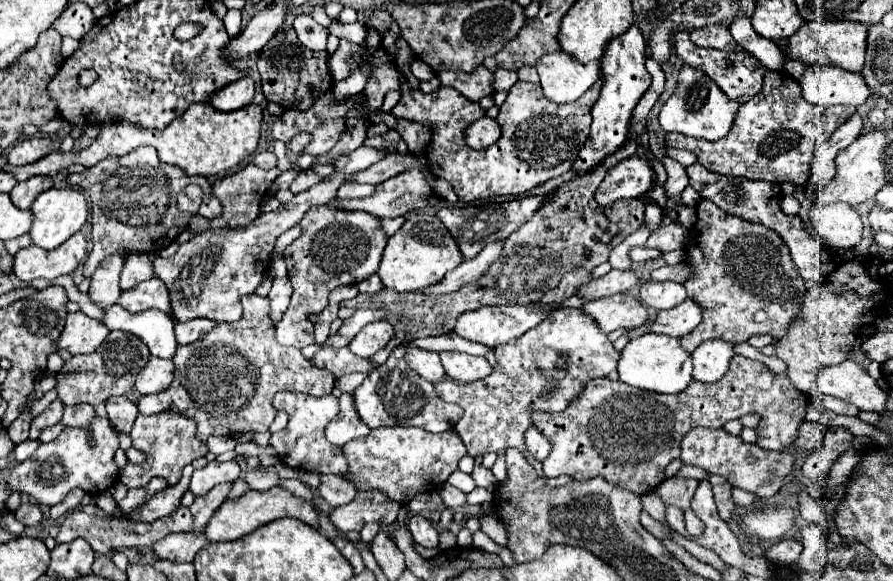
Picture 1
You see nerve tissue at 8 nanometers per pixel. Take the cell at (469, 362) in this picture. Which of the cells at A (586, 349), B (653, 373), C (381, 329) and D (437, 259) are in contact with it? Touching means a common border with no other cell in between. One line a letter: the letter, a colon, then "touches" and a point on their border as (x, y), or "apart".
A: touches (475, 380)
B: apart
C: apart
D: apart

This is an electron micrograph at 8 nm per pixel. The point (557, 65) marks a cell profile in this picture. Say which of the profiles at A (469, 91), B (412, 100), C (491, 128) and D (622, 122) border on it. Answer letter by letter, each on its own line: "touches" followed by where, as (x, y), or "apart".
A: apart
B: touches (565, 102)
C: apart
D: touches (599, 69)

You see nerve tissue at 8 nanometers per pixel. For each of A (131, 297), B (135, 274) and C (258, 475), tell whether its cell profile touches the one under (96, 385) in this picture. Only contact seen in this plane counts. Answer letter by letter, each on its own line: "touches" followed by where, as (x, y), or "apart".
A: apart
B: apart
C: apart

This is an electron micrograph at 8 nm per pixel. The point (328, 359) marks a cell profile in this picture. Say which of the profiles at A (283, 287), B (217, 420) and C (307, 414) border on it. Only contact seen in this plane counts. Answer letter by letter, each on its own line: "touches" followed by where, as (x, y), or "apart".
A: apart
B: touches (321, 369)
C: apart

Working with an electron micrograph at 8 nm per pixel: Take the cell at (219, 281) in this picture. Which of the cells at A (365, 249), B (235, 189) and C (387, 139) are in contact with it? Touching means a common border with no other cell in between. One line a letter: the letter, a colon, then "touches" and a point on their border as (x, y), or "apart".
A: touches (308, 210)
B: touches (229, 227)
C: touches (376, 147)

